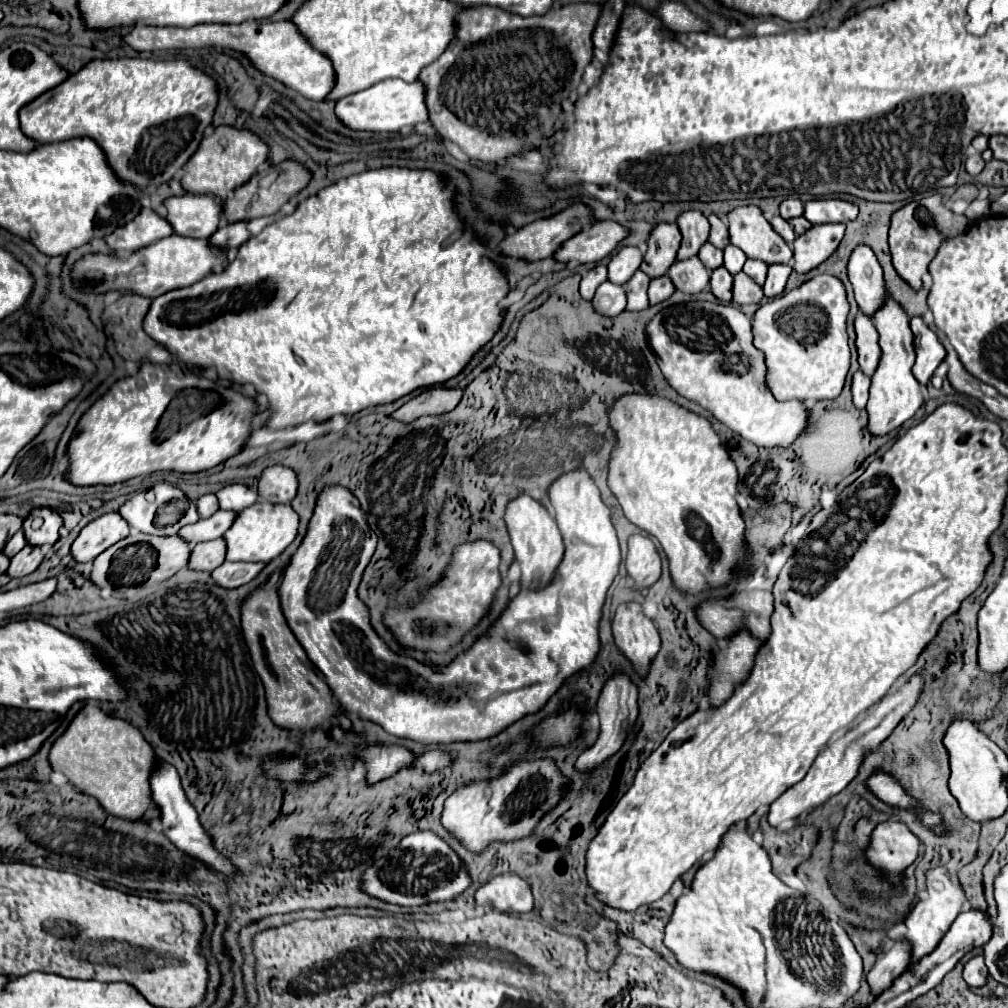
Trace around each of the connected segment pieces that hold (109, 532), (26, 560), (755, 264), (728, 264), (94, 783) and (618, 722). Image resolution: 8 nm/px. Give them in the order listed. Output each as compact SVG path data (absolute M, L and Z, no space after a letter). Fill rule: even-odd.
M108 512L86 524L72 544L72 556L76 562L92 562L100 552L118 540L126 538L130 526L118 512Z
M26 544L12 560L10 560L10 566L8 566L8 576L10 578L20 578L20 576L26 576L30 572L34 572L38 568L38 564L42 562L44 558L44 550L42 546L30 546Z
M748 260L746 266L744 266L744 272L756 282L756 284L764 284L766 280L766 272L768 272L768 264L760 262L760 260Z
M728 244L726 250L724 250L724 268L726 268L730 274L738 274L738 272L742 270L744 262L746 262L746 254L744 254L740 248Z
M86 704L66 732L54 742L50 764L52 770L66 774L74 786L80 786L86 794L98 798L98 802L118 818L150 822L148 812L158 812L150 794L150 778L158 768L154 748L132 724L104 714L94 704Z
M618 674L618 676L612 676L602 692L600 692L600 698L598 698L598 718L600 718L600 734L598 734L598 740L594 742L594 746L590 746L588 750L584 750L576 762L576 768L586 772L586 770L592 770L594 766L602 764L606 758L610 758L614 752L618 752L618 748L622 746L630 726L634 724L636 716L638 716L638 704L636 704L636 698L638 698L638 690L636 686L628 680L628 676L624 674Z

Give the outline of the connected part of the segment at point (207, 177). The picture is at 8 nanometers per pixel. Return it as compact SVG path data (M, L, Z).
M218 126L210 136L202 140L202 146L196 150L194 158L186 164L186 174L182 176L182 186L190 194L214 194L220 200L226 200L234 194L234 190L246 184L260 164L268 160L270 146L256 136L252 130L238 130L234 126Z

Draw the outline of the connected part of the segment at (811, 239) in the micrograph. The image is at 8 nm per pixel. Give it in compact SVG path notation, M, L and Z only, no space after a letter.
M846 224L812 226L806 234L794 240L794 272L806 274L826 262L844 238Z

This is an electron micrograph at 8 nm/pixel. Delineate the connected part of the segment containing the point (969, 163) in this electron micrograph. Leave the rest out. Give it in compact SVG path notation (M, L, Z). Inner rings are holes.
M972 152L972 154L968 156L968 160L966 160L966 170L968 170L968 174L976 176L982 168L984 168L984 160L982 160L980 152Z

